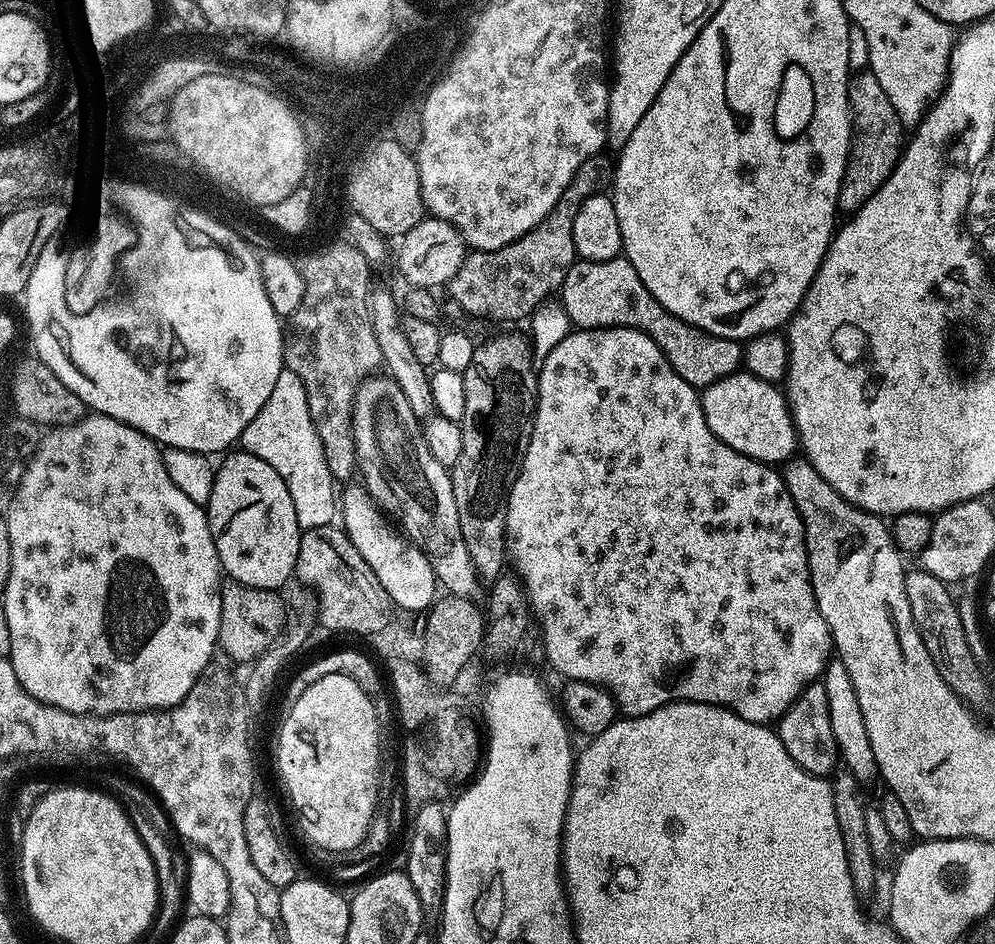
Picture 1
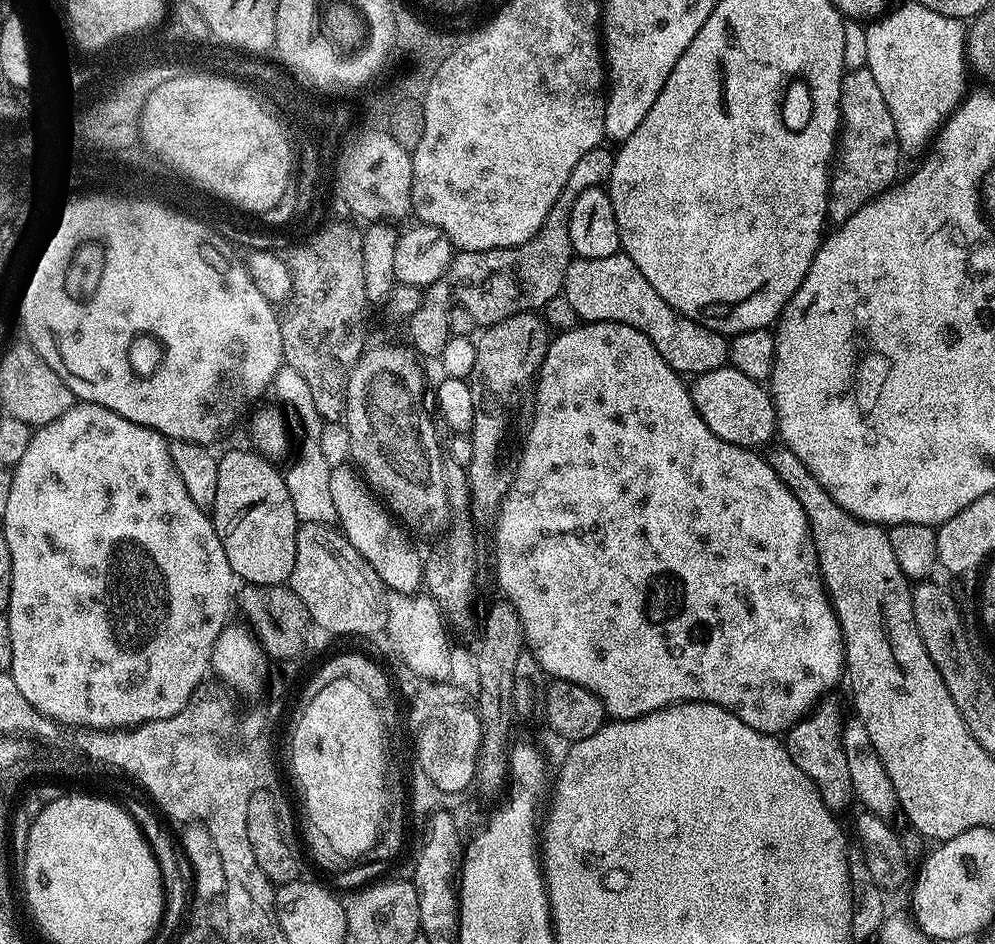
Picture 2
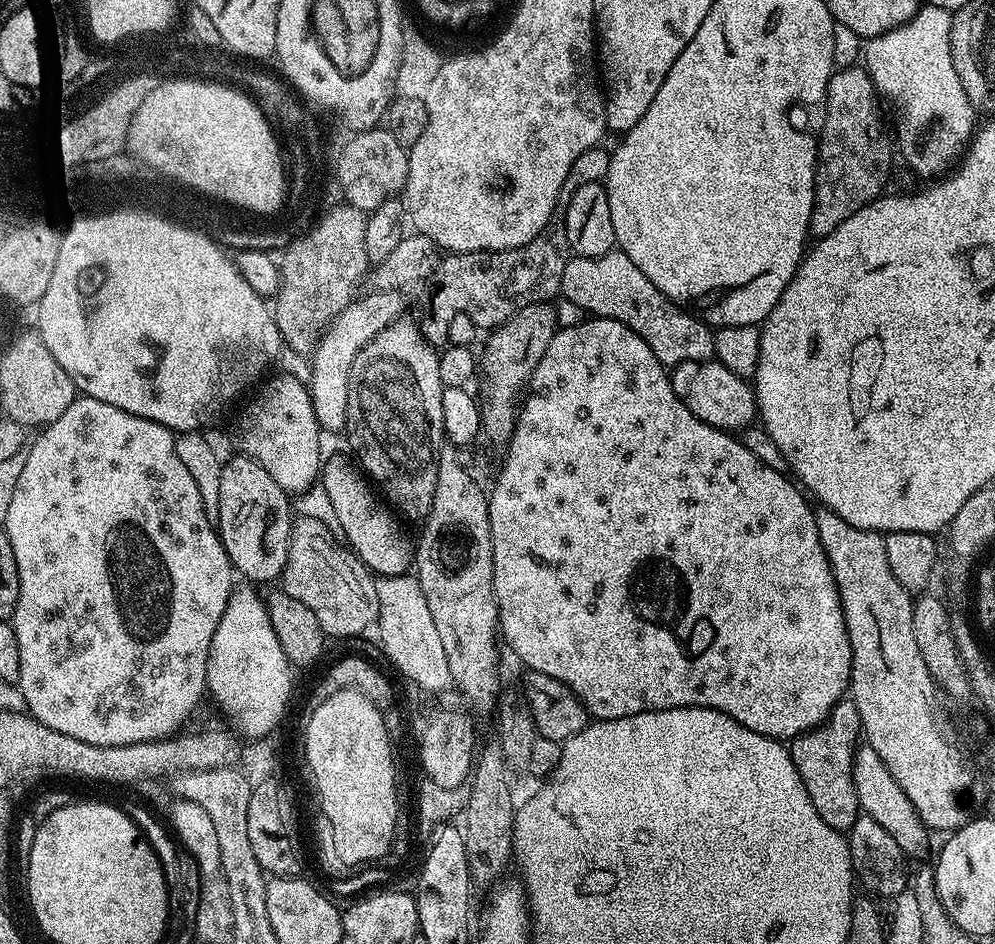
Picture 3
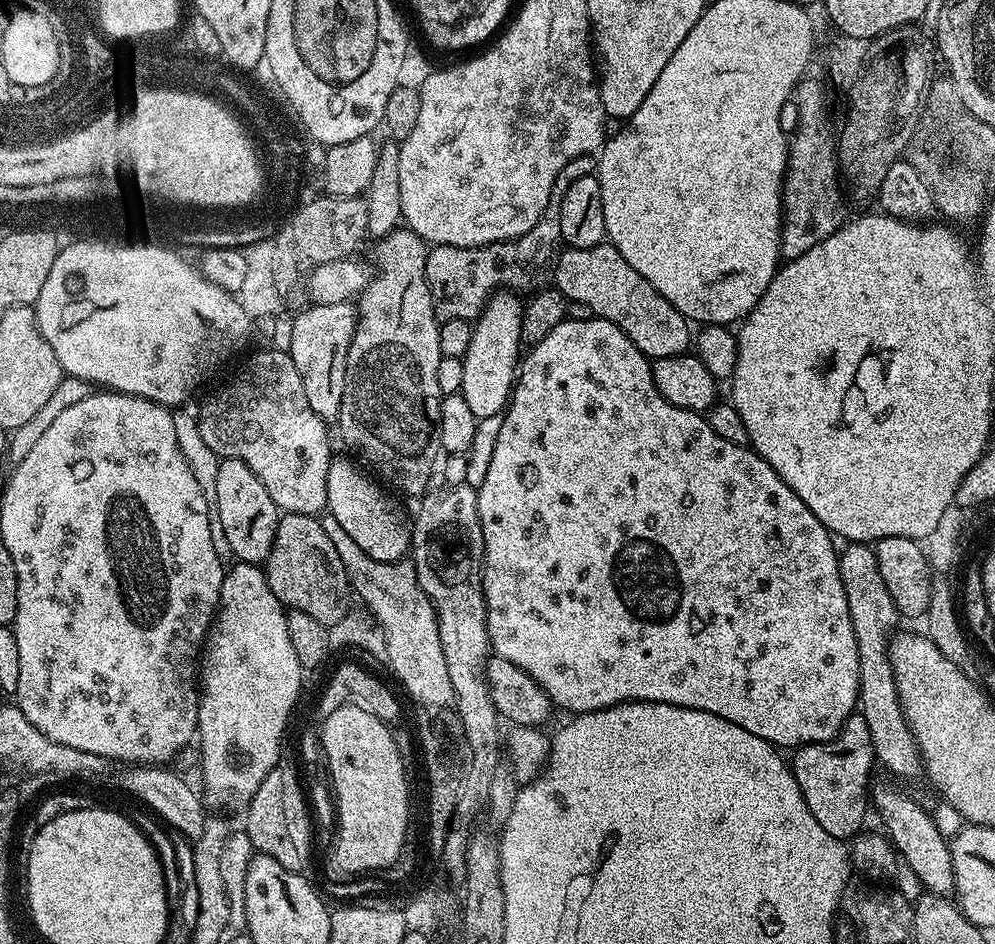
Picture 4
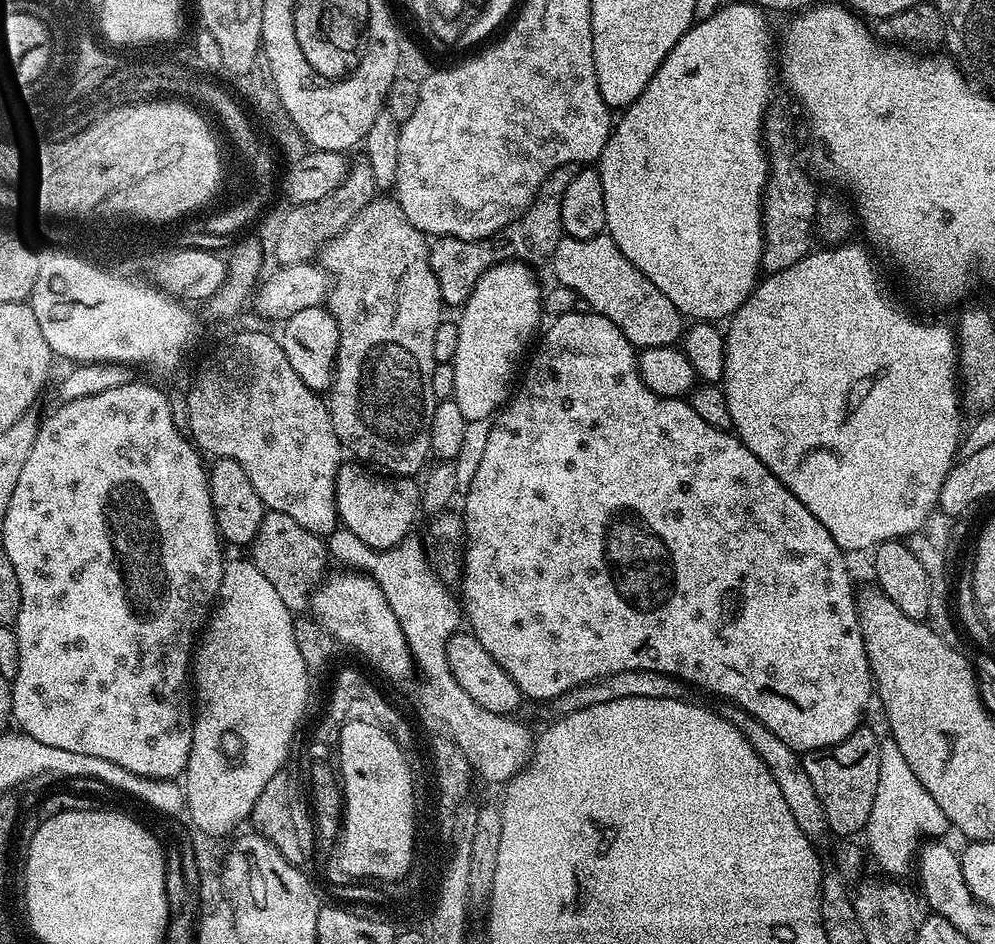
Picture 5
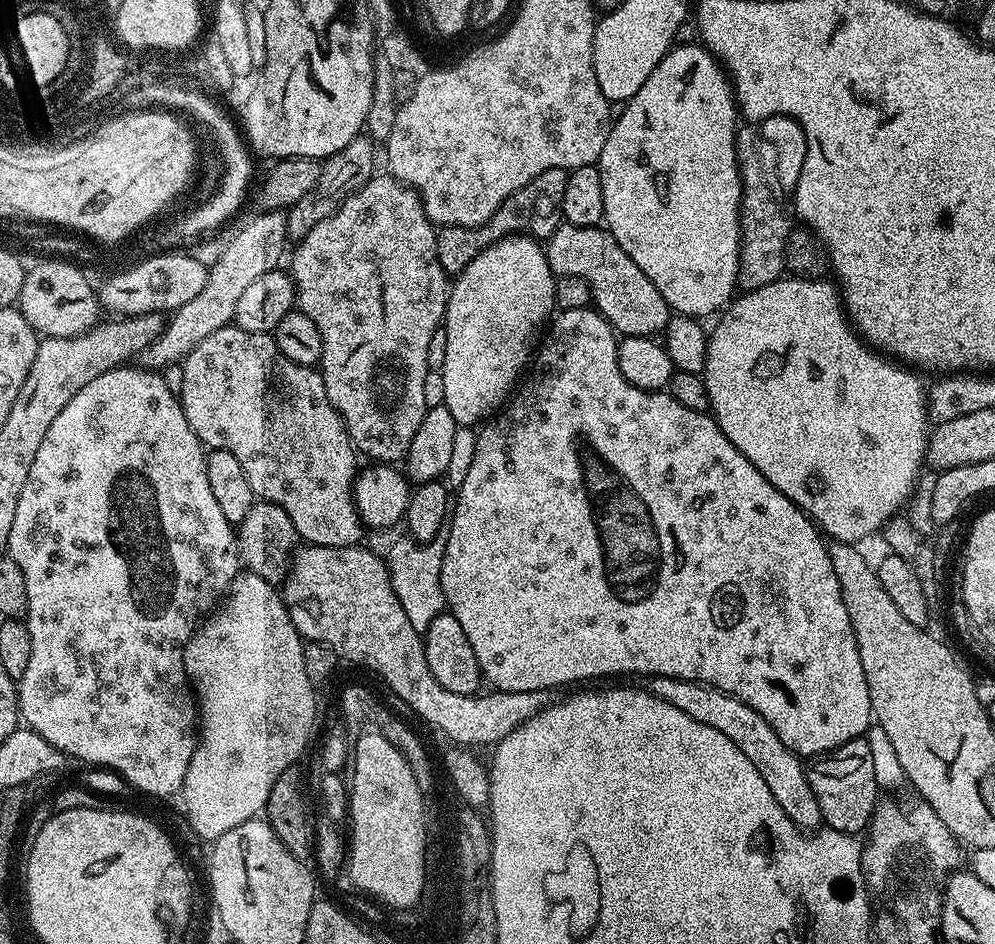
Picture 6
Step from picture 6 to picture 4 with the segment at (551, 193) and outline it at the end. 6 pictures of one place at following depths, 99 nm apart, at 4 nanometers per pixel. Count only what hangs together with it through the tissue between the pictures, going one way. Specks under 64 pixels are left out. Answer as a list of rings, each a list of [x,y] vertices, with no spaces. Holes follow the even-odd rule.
[[[579,156],[574,162],[566,162],[554,178],[554,190],[548,203],[547,215],[529,232],[513,240],[499,240],[477,248],[463,248],[449,244],[437,244],[427,249],[424,257],[424,277],[432,295],[432,305],[437,321],[464,319],[475,321],[497,290],[511,290],[517,294],[535,294],[553,283],[556,263],[565,247],[560,229],[560,207],[566,190],[578,178],[586,178],[597,171],[598,164],[592,156]]]

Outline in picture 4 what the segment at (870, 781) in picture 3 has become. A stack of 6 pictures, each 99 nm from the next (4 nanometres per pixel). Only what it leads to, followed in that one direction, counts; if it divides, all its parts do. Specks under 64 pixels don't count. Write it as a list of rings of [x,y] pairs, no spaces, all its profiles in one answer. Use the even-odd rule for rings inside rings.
[[[878,784],[871,789],[870,804],[875,815],[876,812],[880,815],[880,820],[884,823],[883,831],[899,852],[903,863],[918,876],[924,890],[945,897],[955,893],[952,850],[949,841],[939,833],[933,815],[898,789],[891,788],[888,784]]]

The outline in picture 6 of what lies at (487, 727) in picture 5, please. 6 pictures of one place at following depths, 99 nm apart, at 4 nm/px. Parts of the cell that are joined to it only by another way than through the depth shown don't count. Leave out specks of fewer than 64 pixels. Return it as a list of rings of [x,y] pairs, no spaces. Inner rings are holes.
[[[447,520],[432,541],[422,543],[410,536],[404,536],[391,546],[388,556],[386,555],[392,589],[398,595],[410,624],[419,632],[427,631],[430,622],[446,606],[441,586],[441,562],[445,556],[448,538],[450,538],[450,524]]]

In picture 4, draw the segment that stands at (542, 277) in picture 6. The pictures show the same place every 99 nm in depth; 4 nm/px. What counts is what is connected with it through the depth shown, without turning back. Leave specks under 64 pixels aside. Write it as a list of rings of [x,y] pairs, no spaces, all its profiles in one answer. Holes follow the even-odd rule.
[[[500,290],[493,294],[476,317],[469,348],[462,357],[464,365],[459,395],[466,398],[466,406],[470,406],[477,421],[507,409],[518,379],[518,361],[522,356],[520,335],[523,329],[524,304],[521,297],[511,290]]]

